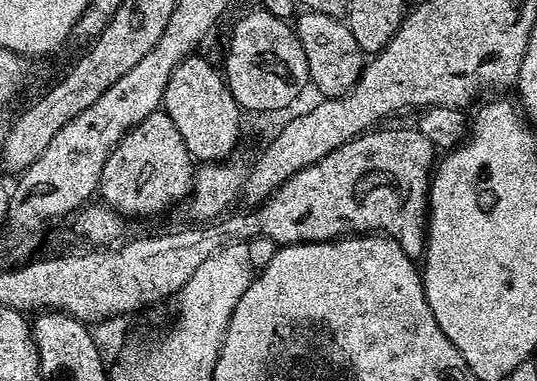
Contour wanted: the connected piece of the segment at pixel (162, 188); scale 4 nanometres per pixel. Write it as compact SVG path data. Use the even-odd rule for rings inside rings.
M164 111L148 115L138 125L133 125L128 132L122 136L120 143L108 155L108 163L104 163L102 172L102 184L100 186L100 197L110 208L117 213L130 217L146 217L149 213L162 213L173 201L178 201L189 194L196 172L195 162L190 156L188 147L184 147L184 139L180 131L176 131L176 123Z

